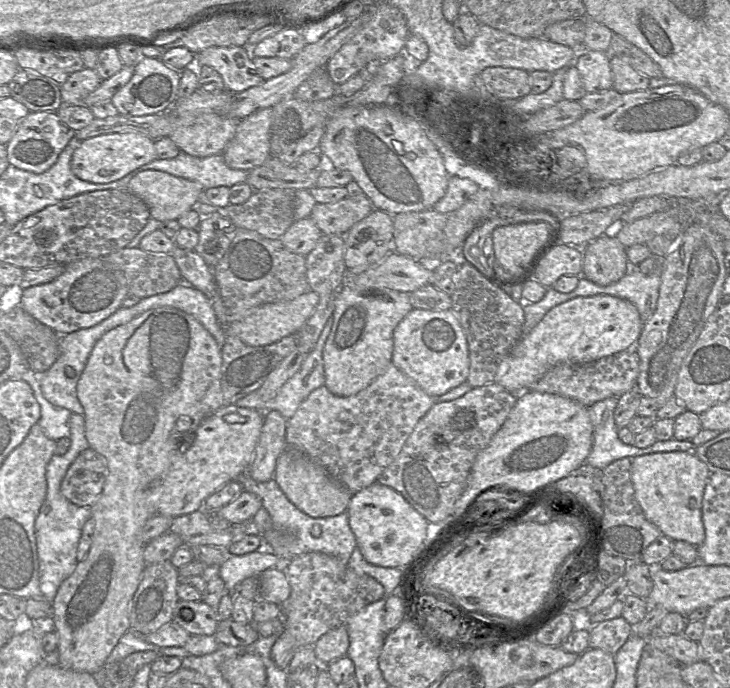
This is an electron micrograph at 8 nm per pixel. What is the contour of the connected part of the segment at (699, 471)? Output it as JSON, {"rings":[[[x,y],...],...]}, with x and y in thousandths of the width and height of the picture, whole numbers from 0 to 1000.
{"rings":[[[919,656],[890,658],[866,666],[864,699],[870,721],[884,753],[896,762],[907,776],[922,786],[934,785],[958,794],[966,783],[962,757],[962,725],[974,686],[949,657]]]}

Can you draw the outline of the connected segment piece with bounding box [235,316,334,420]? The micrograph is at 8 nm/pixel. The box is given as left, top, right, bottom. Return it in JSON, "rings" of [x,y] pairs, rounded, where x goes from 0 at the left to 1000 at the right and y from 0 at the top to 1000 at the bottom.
{"rings":[[[455,459],[447,468],[430,507],[419,517],[408,541],[385,563],[374,580],[362,583],[352,567],[325,583],[322,589],[358,600],[378,596],[390,609],[400,608],[425,571],[445,560],[442,507],[456,469]]]}

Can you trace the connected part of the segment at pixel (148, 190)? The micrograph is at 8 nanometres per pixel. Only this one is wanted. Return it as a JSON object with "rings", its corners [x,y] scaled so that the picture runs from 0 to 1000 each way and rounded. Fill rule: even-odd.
{"rings":[[[219,247],[189,251],[177,263],[174,275],[201,297],[207,317],[221,323],[244,320],[282,276],[273,265]]]}

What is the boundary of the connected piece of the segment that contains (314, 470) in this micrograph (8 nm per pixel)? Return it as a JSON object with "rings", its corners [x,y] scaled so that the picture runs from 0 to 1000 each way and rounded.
{"rings":[[[396,650],[379,666],[375,696],[392,722],[425,751],[453,751],[475,744],[482,717],[460,699],[440,676]]]}

